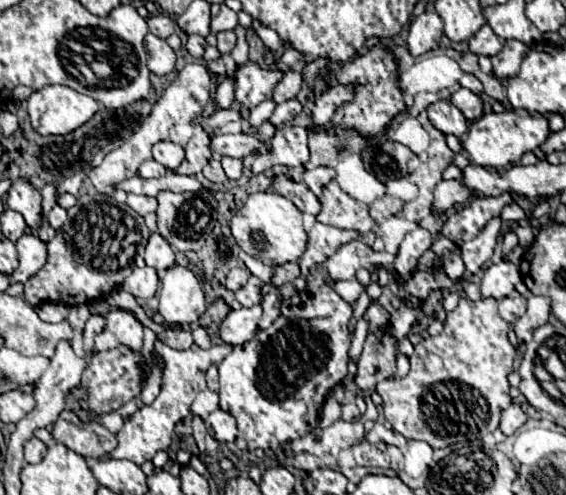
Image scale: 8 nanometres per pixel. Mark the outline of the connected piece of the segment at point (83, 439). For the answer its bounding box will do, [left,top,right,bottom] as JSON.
[51,409,117,459]

